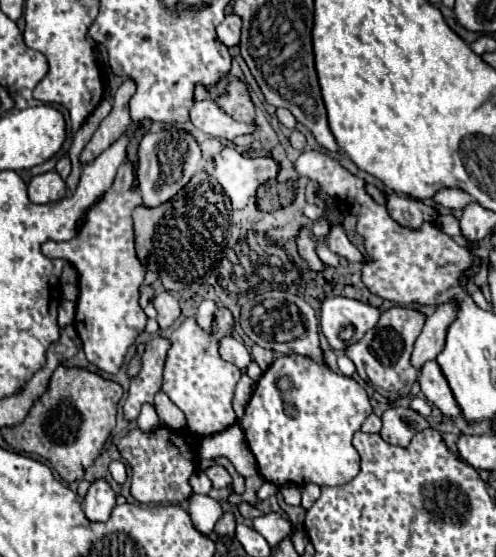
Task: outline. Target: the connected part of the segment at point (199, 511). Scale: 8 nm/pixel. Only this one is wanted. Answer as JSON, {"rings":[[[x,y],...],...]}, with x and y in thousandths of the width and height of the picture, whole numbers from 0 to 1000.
{"rings":[[[399,887],[383,890],[383,930],[397,952],[409,959],[419,962],[431,952],[435,935],[448,923],[448,908],[431,894]]]}

